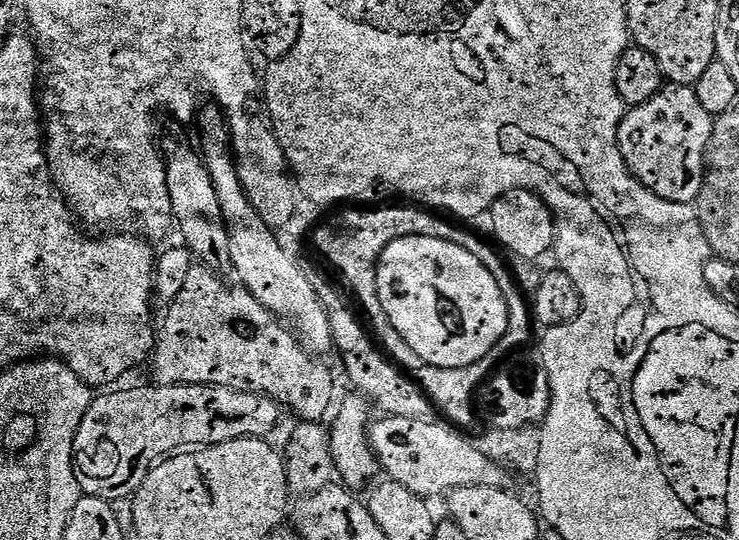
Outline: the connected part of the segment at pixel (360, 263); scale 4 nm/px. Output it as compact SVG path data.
M419 206L404 207L408 208L372 208L369 212L348 213L344 213L344 210L337 211L340 212L337 216L329 215L324 218L329 218L329 220L321 219L315 225L317 228L316 233L312 236L312 244L338 271L349 272L354 279L364 280L367 276L369 279L373 275L376 264L380 261L382 250L398 238L421 236L422 238L438 238L442 242L454 242L454 246L462 246L462 250L472 252L474 258L478 258L480 268L492 277L495 287L504 295L506 327L504 328L503 338L496 343L495 351L497 353L504 352L507 348L516 348L519 344L526 343L528 340L528 324L530 325L530 304L526 296L523 296L516 289L516 284L512 281L507 266L500 261L501 253L487 239L477 235L475 231L473 231L474 233L467 232L464 229L467 227L457 226L455 223L449 222L447 219Z

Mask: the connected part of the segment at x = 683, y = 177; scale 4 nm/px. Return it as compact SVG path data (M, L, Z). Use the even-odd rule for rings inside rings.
M658 94L644 104L629 107L628 112L614 128L614 148L629 176L634 177L643 188L649 188L654 195L675 204L691 205L700 192L701 178L697 174L697 160L700 159L701 138L700 118L688 109L687 103L679 103L673 94Z

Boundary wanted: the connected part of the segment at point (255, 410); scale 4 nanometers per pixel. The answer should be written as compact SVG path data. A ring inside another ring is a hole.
M162 384L151 386L152 388L128 388L125 392L112 392L109 396L97 395L92 404L85 410L85 416L81 418L79 430L73 438L72 456L72 477L79 490L85 496L102 496L112 498L119 488L124 488L128 483L133 483L132 475L136 472L136 467L143 460L155 461L157 458L167 457L169 454L179 453L181 450L195 450L210 444L221 444L222 442L234 442L235 440L247 440L249 438L268 438L268 435L276 428L276 423L280 420L281 405L273 403L272 400L262 396L255 396L252 392L235 392L232 388L210 388L206 384Z

